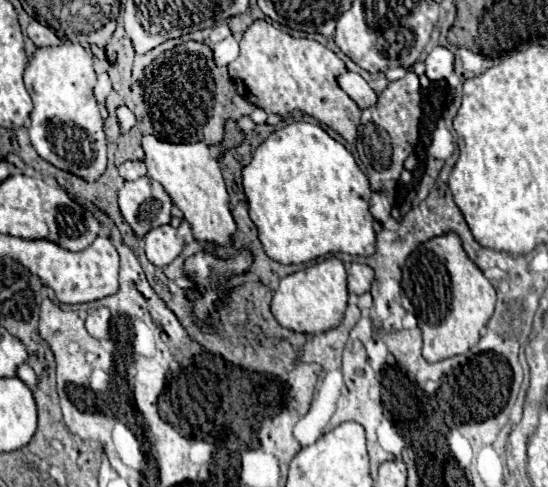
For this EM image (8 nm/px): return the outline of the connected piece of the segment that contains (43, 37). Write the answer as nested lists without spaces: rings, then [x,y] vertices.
[[[32,20],[28,24],[28,38],[40,48],[40,46],[52,46],[52,44],[60,44],[58,36],[54,34],[54,30],[50,30],[48,26]]]

